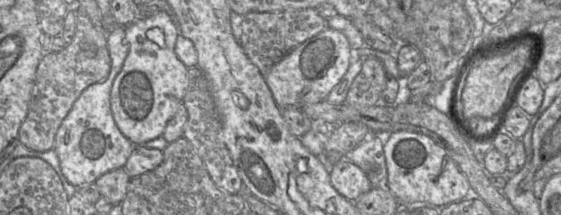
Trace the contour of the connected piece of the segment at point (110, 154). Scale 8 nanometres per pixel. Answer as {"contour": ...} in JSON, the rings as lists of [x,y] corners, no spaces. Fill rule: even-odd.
{"contour":[[[114,26],[107,32],[110,74],[105,81],[90,85],[80,94],[55,136],[54,151],[59,158],[62,173],[76,188],[94,183],[107,172],[123,168],[136,146],[117,127],[110,105],[113,82],[129,54],[130,44],[124,27]]]}

